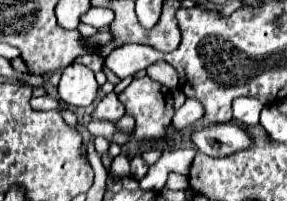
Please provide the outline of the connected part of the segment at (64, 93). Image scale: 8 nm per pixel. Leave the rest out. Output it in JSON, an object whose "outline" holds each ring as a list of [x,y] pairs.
{"outline":[[[74,62],[62,72],[58,94],[68,106],[90,106],[98,98],[98,88],[94,72],[84,64]]]}

